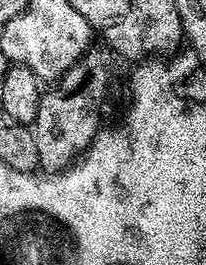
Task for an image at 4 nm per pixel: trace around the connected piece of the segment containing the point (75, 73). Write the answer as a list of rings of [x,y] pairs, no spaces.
[[[92,45],[54,84],[40,93],[33,133],[37,140],[39,166],[44,171],[66,170],[99,133],[99,113],[107,98],[107,73],[111,70],[111,58],[112,51],[106,45]]]

